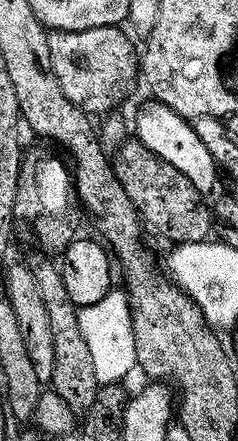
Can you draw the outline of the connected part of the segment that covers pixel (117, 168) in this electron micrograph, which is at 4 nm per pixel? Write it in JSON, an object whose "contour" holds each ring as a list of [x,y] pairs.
{"contour":[[[128,138],[114,152],[114,171],[122,190],[140,213],[140,219],[161,232],[173,245],[203,244],[213,235],[212,208],[209,201],[170,162],[158,158],[142,141]]]}

